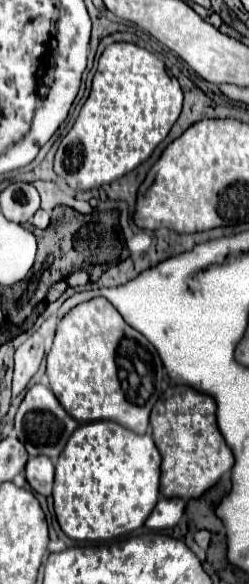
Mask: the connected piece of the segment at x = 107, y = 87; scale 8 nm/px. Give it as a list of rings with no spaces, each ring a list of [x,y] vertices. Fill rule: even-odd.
[[[114,42],[102,52],[98,70],[92,80],[90,96],[84,102],[72,130],[64,136],[62,144],[58,146],[54,172],[62,180],[66,180],[66,184],[74,190],[100,188],[102,184],[108,184],[124,176],[126,172],[134,170],[138,164],[148,160],[154,148],[166,138],[172,124],[178,120],[180,110],[182,110],[182,90],[178,80],[168,76],[164,62],[136,44]]]

